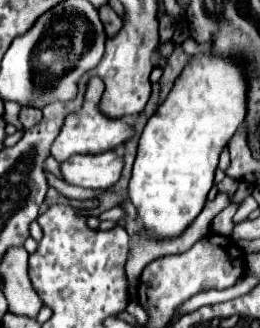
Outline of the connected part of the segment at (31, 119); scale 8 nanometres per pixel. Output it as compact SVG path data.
M28 105L22 107L22 111L20 111L20 123L24 125L24 129L34 127L40 119L42 119L42 111L40 111L40 109L36 109L36 107L28 107Z

